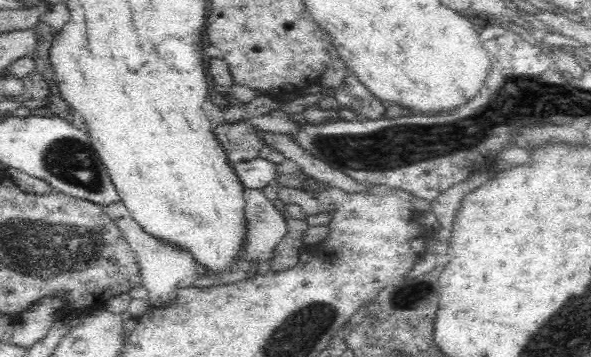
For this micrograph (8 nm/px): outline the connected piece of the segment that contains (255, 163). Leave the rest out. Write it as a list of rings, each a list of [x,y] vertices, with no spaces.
[[[256,156],[251,160],[242,160],[231,164],[231,170],[244,189],[262,189],[280,173],[278,165]]]

